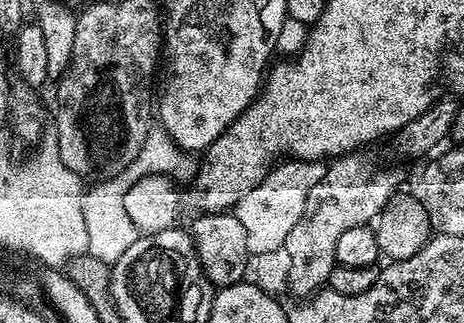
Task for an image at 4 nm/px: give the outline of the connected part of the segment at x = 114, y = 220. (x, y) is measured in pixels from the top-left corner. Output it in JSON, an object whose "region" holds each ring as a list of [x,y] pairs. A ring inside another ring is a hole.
{"region":[[[152,128],[148,132],[145,143],[141,143],[141,151],[137,151],[137,159],[133,159],[133,163],[129,163],[127,169],[115,177],[108,177],[92,184],[95,186],[92,189],[90,186],[84,192],[83,209],[88,236],[86,256],[114,263],[136,248],[141,234],[135,228],[133,219],[129,219],[123,202],[124,195],[135,181],[140,181],[143,177],[164,177],[175,183],[180,183],[179,181],[191,183],[194,182],[199,166],[200,162],[196,154],[188,153],[187,150],[181,148],[168,133],[163,132],[162,128]]]}

